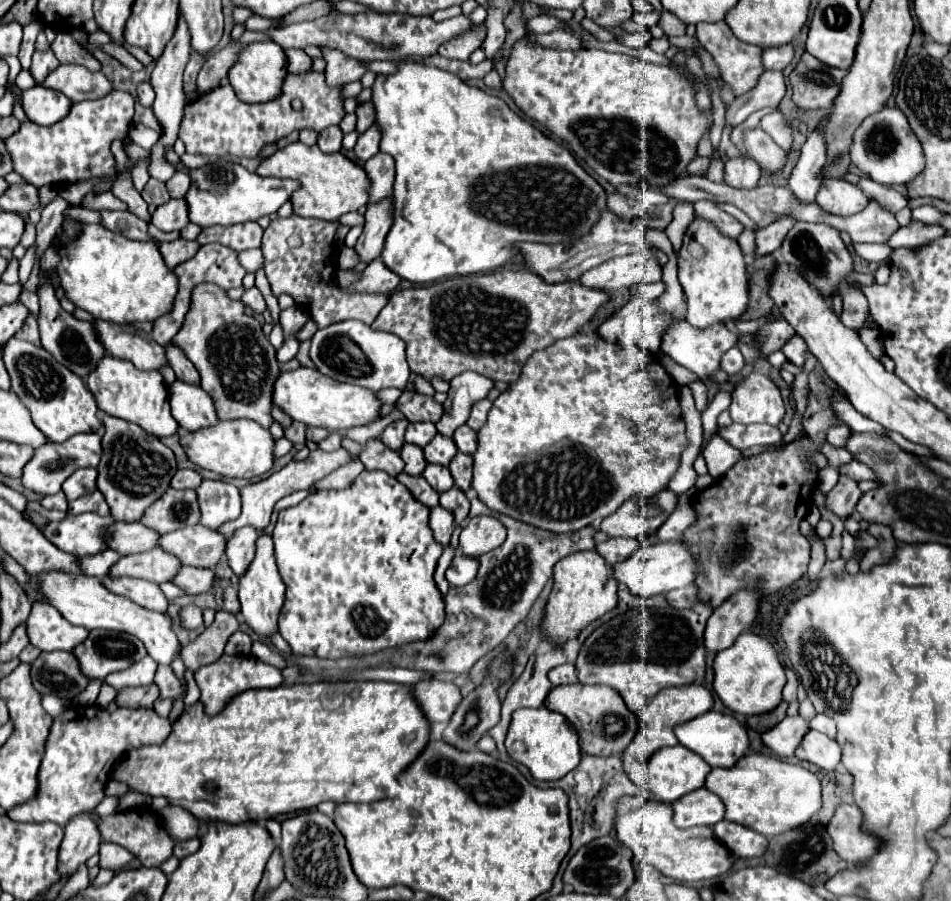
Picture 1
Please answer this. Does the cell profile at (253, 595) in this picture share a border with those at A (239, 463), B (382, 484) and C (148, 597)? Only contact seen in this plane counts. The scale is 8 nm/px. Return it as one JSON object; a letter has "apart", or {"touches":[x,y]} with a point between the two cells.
{"A":"apart","B":{"touches":[281,580]},"C":"apart"}

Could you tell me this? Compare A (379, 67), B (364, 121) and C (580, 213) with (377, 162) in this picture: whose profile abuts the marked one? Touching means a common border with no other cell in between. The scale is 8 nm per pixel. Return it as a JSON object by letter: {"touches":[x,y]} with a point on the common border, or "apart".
{"A":"apart","B":"apart","C":{"touches":[394,169]}}

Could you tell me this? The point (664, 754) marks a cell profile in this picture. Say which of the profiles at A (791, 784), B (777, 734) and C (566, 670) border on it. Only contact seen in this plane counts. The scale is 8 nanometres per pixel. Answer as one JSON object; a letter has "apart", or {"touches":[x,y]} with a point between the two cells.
{"A":{"touches":[706,776]},"B":"apart","C":"apart"}

